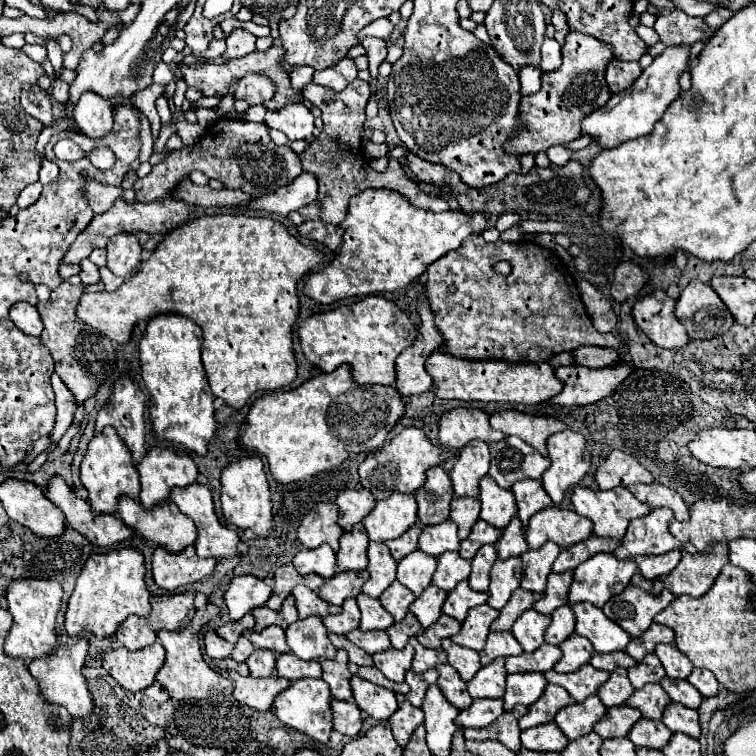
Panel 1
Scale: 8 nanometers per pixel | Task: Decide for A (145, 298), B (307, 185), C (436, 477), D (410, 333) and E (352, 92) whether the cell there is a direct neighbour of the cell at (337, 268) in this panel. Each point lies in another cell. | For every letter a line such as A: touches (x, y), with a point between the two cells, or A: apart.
A: touches (306, 277)
B: apart
C: apart
D: touches (367, 296)
E: touches (393, 191)

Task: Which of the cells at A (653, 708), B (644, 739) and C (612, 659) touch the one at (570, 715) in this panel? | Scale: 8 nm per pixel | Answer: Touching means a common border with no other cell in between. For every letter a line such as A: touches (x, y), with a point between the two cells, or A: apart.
A: apart
B: apart
C: apart

